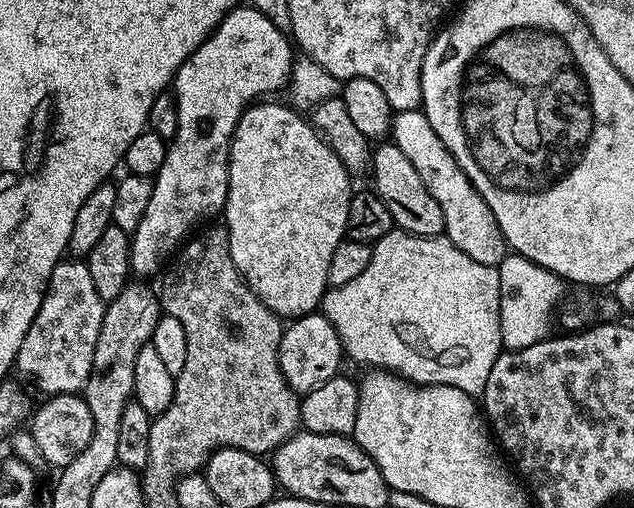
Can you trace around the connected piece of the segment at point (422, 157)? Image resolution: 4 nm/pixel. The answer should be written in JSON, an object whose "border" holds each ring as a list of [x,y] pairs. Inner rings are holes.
{"border":[[[421,109],[409,112],[396,112],[392,118],[391,137],[393,143],[408,156],[409,163],[417,170],[421,181],[428,188],[433,199],[441,206],[445,217],[444,234],[459,250],[465,251],[469,259],[486,266],[497,267],[509,252],[509,246],[497,219],[493,219],[493,211],[481,199],[481,195],[473,187],[470,179],[461,171],[460,165],[449,150],[438,138],[429,119]]]}

